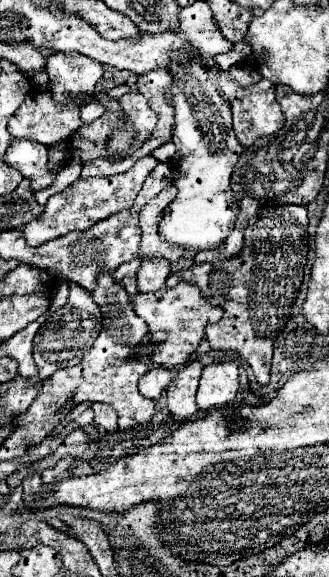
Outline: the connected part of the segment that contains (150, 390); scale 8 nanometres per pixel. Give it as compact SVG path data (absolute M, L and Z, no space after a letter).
M164 366L155 367L138 380L138 390L150 400L158 400L172 381L172 372Z

